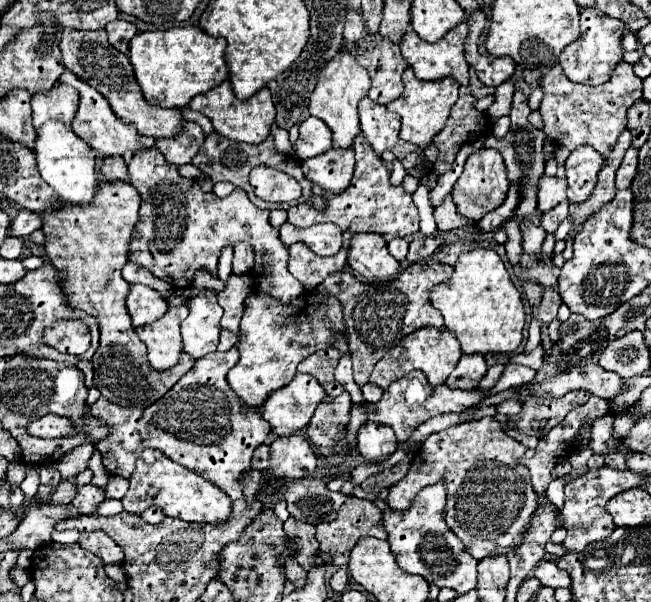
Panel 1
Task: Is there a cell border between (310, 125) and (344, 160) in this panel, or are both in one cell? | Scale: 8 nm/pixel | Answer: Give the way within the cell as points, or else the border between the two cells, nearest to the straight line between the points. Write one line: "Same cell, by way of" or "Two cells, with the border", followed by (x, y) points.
Two cells, with the border (301, 161), (308, 160), (308, 158), (314, 158), (314, 156), (319, 156), (320, 154), (326, 153), (328, 150), (332, 149)

